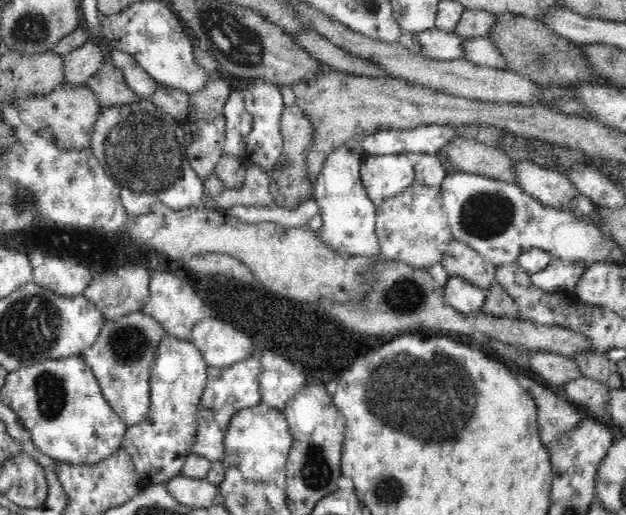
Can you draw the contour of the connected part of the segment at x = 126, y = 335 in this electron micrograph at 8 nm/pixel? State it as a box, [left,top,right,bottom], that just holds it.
[80,311,166,426]

